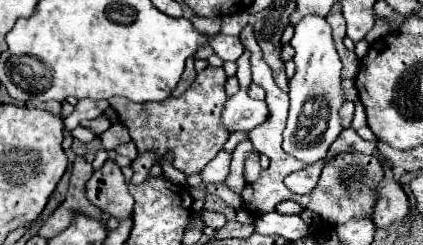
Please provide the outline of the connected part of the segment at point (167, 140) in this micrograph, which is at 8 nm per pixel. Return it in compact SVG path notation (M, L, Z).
M206 67L194 79L194 83L180 97L168 97L156 103L134 103L126 97L110 97L110 105L118 115L118 121L126 125L138 153L152 151L156 165L172 153L172 165L184 175L200 173L208 161L212 161L228 139L226 129L220 123L222 107L226 103L224 93L226 73L222 67Z

